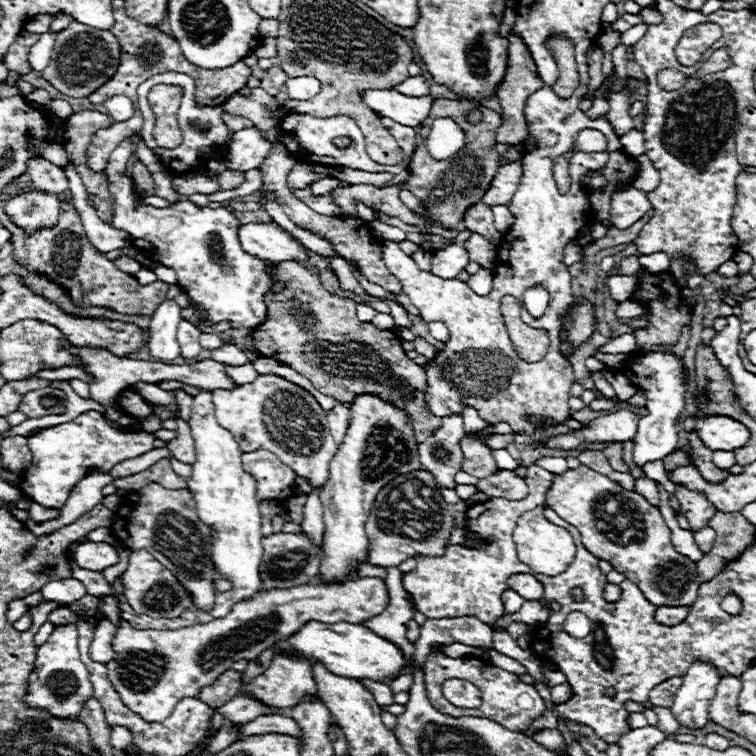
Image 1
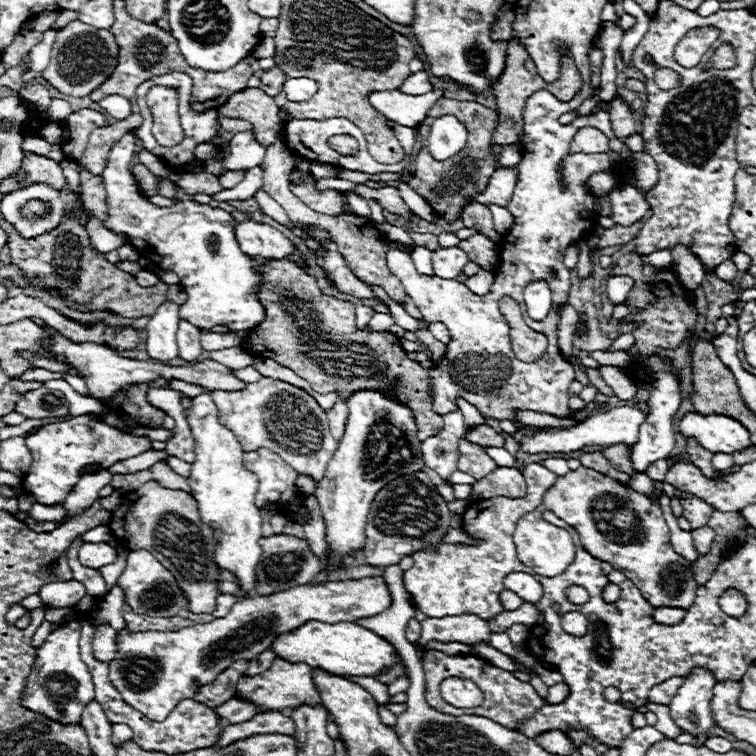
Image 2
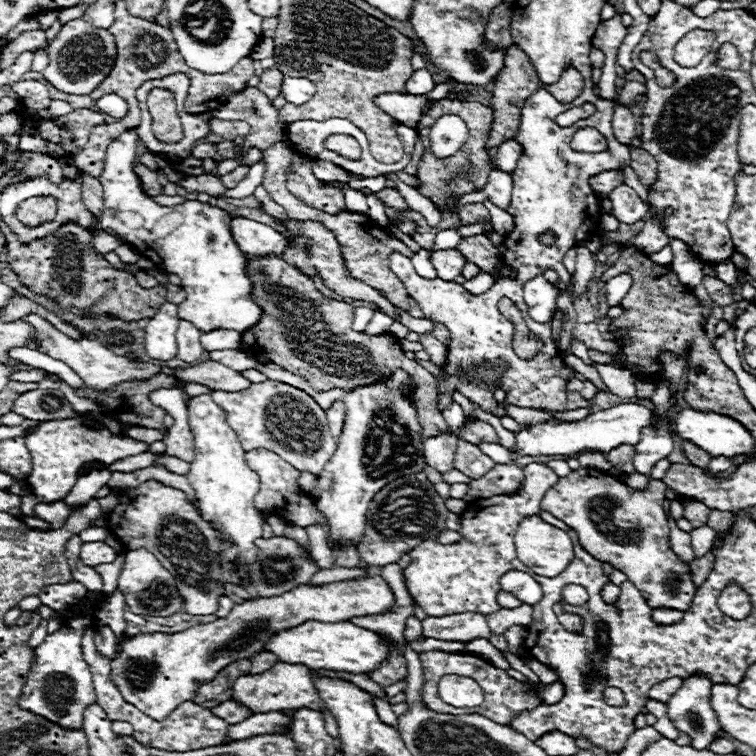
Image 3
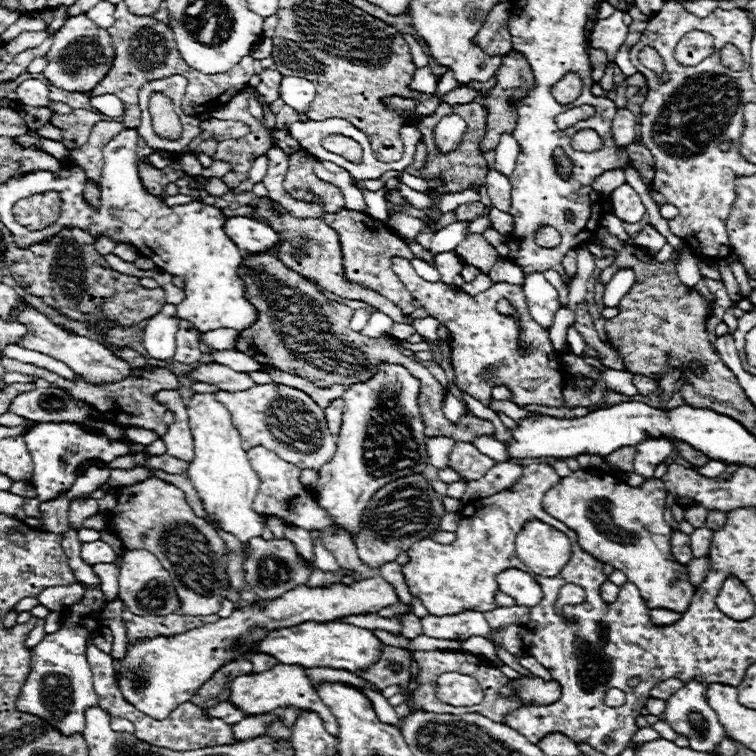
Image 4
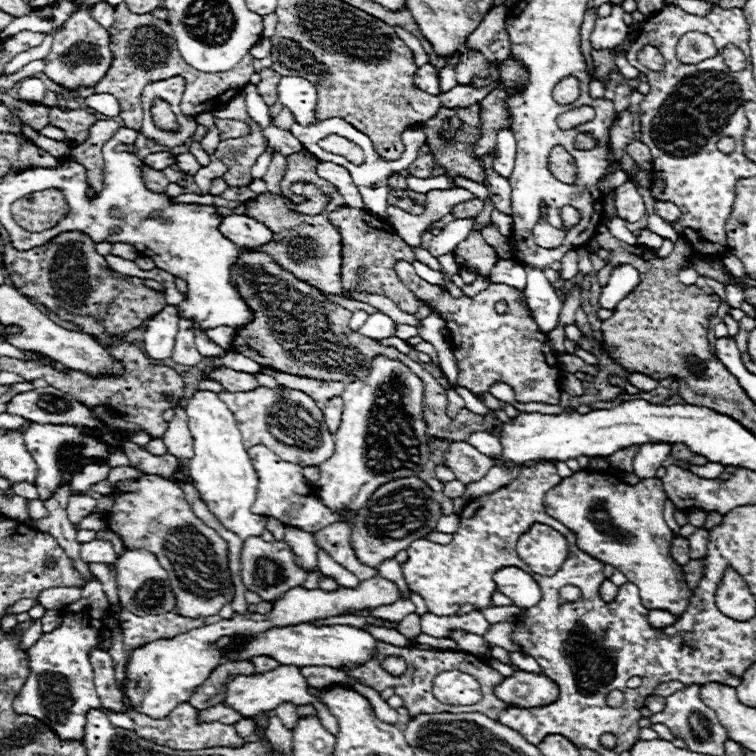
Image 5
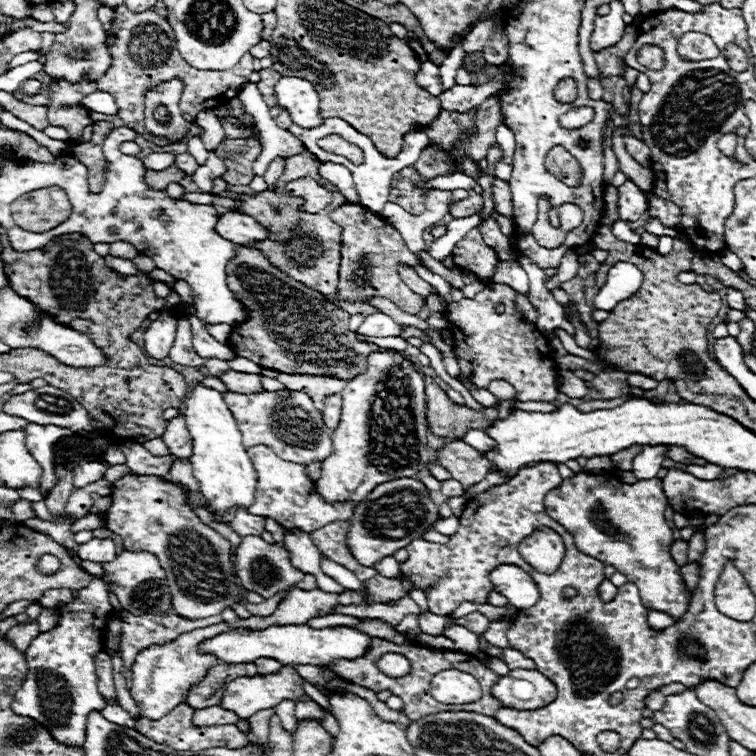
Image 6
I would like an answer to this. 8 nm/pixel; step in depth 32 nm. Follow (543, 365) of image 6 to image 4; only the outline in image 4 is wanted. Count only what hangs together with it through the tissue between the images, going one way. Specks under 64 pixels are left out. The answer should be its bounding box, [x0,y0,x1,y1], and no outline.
[392,258,566,406]

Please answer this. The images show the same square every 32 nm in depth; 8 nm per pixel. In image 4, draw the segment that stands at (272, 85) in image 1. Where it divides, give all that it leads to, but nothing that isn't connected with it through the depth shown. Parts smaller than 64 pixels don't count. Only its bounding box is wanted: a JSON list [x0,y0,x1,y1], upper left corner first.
[260,70,282,104]

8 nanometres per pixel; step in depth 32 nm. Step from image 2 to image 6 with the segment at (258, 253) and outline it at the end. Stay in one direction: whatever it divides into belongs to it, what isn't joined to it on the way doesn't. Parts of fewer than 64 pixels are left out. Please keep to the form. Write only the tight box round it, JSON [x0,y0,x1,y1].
[216,210,268,244]

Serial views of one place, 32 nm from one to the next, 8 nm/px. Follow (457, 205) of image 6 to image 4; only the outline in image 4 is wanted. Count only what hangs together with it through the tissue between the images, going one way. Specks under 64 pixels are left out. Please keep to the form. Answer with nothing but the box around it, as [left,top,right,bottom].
[454,202,482,220]

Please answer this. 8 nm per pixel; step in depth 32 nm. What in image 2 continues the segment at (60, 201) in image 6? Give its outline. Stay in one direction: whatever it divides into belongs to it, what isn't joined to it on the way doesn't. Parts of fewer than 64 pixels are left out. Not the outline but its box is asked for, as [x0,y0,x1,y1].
[20,200,48,218]

